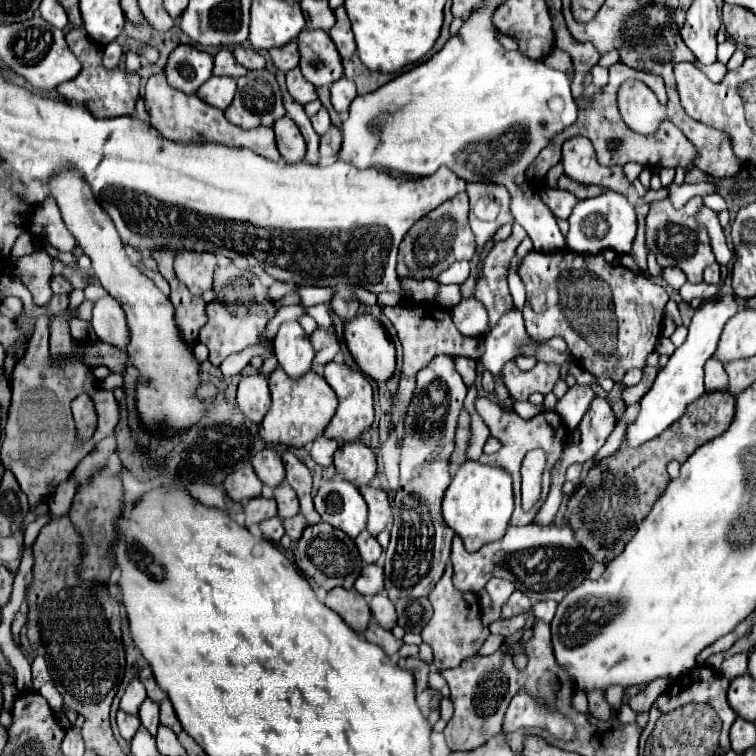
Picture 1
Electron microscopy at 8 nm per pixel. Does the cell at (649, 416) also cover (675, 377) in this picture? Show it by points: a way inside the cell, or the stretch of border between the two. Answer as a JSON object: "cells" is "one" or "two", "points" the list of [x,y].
{"cells":"one","points":[[665,397]]}

